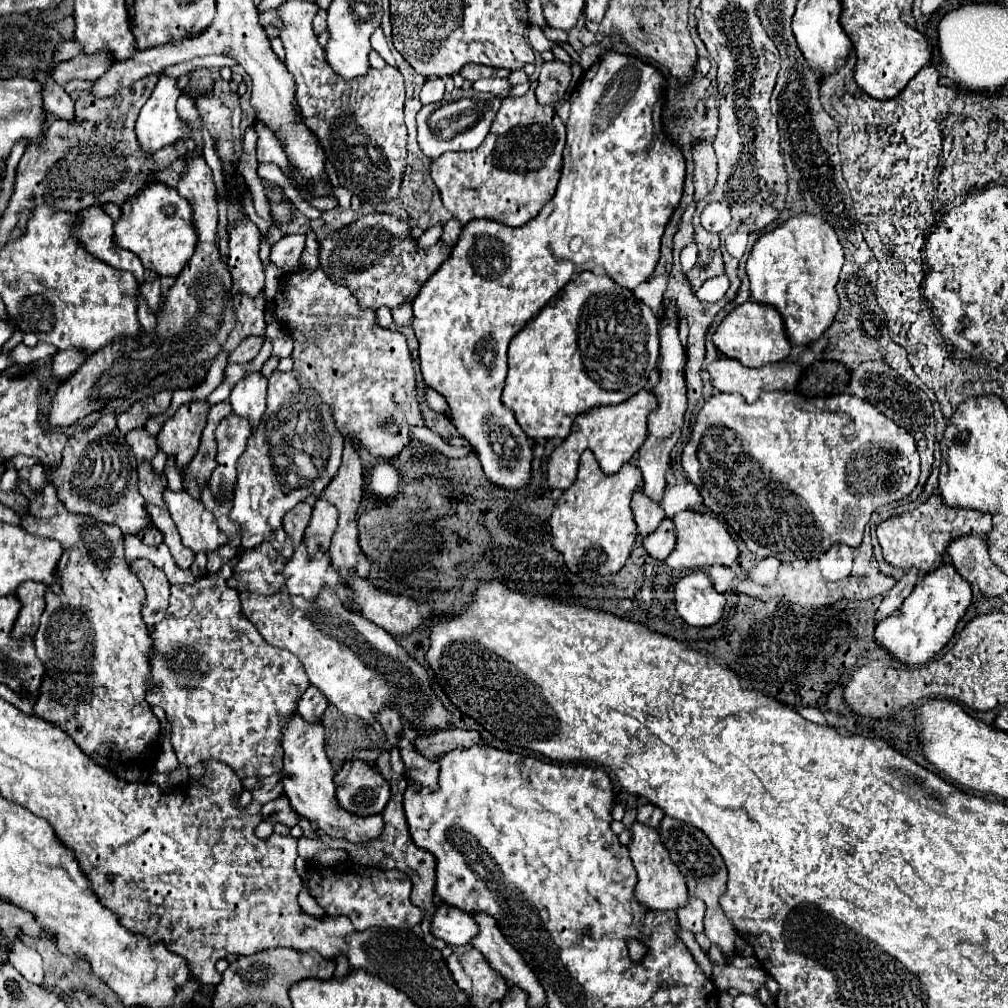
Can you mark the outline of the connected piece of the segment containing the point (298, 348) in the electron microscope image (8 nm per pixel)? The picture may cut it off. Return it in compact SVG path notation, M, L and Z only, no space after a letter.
M321 268L315 272L297 270L279 278L275 296L275 316L289 330L295 350L295 366L301 386L311 386L333 410L343 436L355 438L375 456L395 456L411 440L411 426L423 426L423 416L415 392L413 360L405 336L397 330L383 330L375 324L373 310L361 310L355 296L341 284L331 282Z

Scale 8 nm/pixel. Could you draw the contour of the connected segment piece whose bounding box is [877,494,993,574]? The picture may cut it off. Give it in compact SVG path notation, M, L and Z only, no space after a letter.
M933 494L927 502L917 506L913 514L893 516L877 526L877 538L883 548L883 558L895 568L917 568L919 572L933 572L937 566L943 564L943 556L947 546L961 536L979 534L985 536L991 532L991 518L993 514L983 514L977 510L961 510L961 508L947 508L937 494Z

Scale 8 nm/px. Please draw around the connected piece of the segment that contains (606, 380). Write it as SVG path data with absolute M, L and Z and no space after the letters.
M577 274L509 344L509 374L503 404L515 412L523 432L533 438L567 438L573 420L597 406L621 404L645 388L659 358L657 320L649 306L609 276Z

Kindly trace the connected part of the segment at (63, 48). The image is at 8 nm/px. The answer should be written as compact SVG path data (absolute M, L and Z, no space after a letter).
M65 40L61 42L61 46L55 50L55 58L53 58L53 64L59 64L59 62L65 62L65 60L71 60L75 56L81 54L81 46L77 40Z

